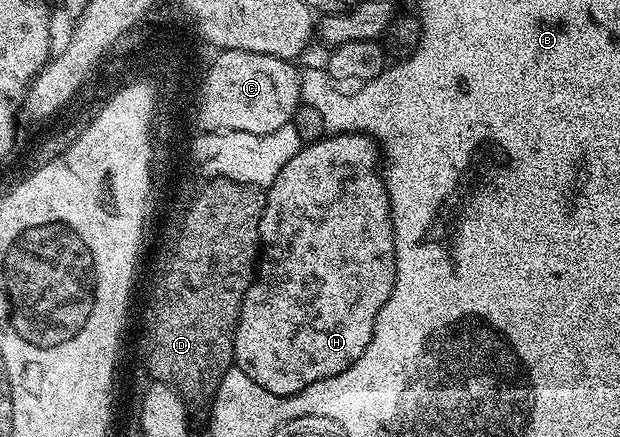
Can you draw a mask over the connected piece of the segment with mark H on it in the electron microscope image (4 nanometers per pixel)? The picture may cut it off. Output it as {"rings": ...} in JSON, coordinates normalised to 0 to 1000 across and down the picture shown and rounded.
{"rings":[[[539,304],[487,330],[484,346],[469,364],[463,364],[456,391],[450,391],[448,407],[431,428],[431,439],[426,444],[427,471],[421,485],[418,604],[411,618],[411,641],[389,696],[389,719],[382,732],[382,755],[376,778],[376,824],[381,842],[392,847],[406,872],[418,876],[418,886],[427,888],[431,897],[453,908],[485,899],[515,867],[527,867],[534,858],[547,858],[560,849],[560,840],[573,833],[579,812],[592,803],[592,785],[598,785],[598,767],[605,757],[605,730],[618,693],[624,693],[631,675],[640,618],[634,503],[627,490],[627,449],[610,378],[611,334],[600,314],[585,304]]]}

